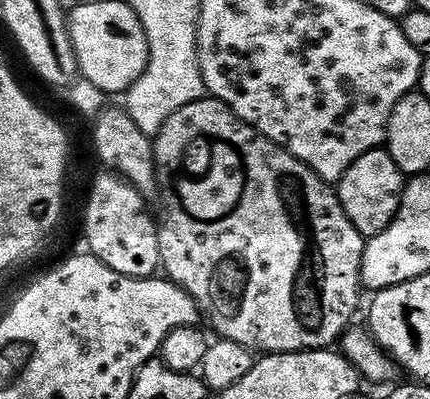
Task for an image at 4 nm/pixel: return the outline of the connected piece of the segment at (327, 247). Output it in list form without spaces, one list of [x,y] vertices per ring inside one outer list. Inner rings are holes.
[[[203,97],[176,108],[152,139],[152,148],[156,162],[158,199],[164,202],[164,220],[161,218],[158,223],[160,267],[167,278],[190,293],[192,300],[199,305],[206,323],[208,319],[209,325],[216,330],[215,334],[222,339],[238,341],[256,353],[319,351],[331,348],[348,330],[353,322],[352,314],[360,303],[360,266],[366,242],[365,236],[354,229],[350,217],[346,217],[335,190],[316,176],[306,164],[298,161],[298,157],[239,119],[221,99]]]

